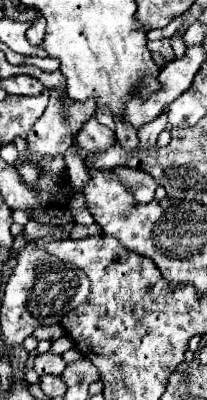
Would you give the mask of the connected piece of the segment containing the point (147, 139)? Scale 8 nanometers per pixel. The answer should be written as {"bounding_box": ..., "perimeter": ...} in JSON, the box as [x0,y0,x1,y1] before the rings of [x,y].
{"bounding_box":[138,112,168,148],"perimeter":[[[166,112],[164,116],[160,116],[160,120],[152,120],[152,124],[144,124],[144,128],[138,130],[138,148],[152,148],[156,144],[156,138],[158,134],[164,130],[168,118],[166,118]]]}

